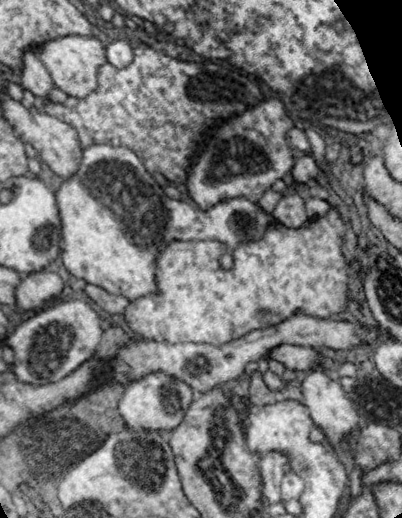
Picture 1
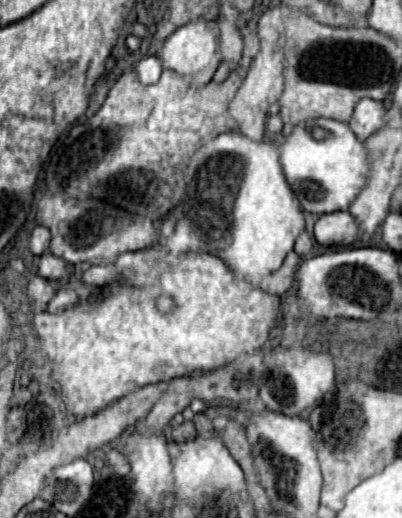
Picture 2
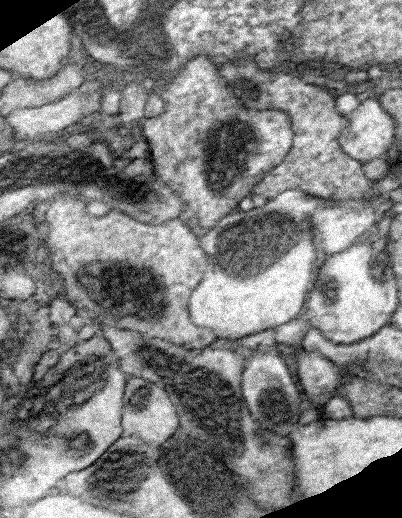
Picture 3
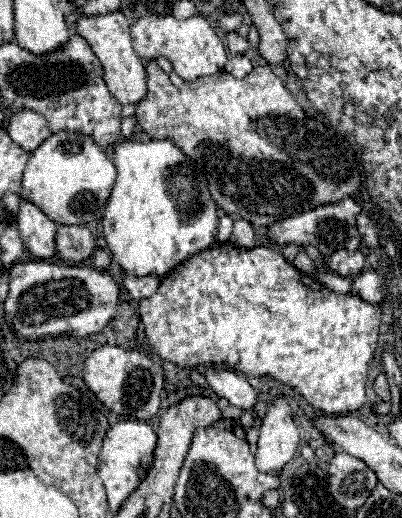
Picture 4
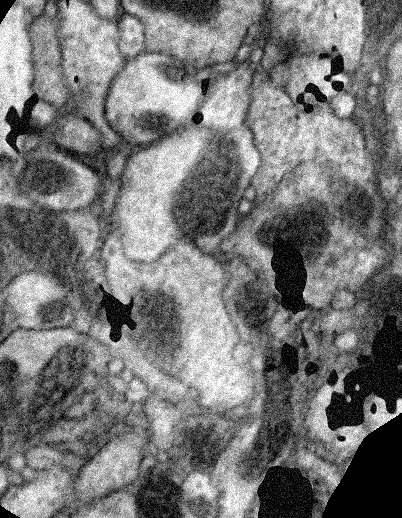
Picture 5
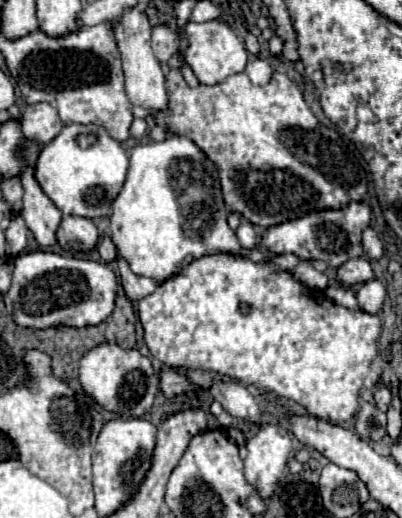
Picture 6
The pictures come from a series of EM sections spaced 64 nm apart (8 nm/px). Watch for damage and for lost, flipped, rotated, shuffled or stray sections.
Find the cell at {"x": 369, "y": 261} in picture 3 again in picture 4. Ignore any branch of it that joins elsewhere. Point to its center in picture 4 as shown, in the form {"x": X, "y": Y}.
{"x": 69, "y": 177}

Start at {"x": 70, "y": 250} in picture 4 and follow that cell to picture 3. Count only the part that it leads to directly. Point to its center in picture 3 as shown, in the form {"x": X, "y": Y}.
{"x": 318, "y": 378}

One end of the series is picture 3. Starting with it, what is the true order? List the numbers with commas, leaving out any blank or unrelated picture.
3, 5, 1, 2, 6, 4

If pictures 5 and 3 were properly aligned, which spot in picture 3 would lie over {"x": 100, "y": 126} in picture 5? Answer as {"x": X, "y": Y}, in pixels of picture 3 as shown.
{"x": 325, "y": 349}

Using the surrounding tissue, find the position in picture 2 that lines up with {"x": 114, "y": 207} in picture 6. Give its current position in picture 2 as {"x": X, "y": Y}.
{"x": 297, "y": 203}

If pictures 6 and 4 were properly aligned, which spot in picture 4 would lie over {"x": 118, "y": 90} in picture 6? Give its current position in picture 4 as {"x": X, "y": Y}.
{"x": 103, "y": 94}

